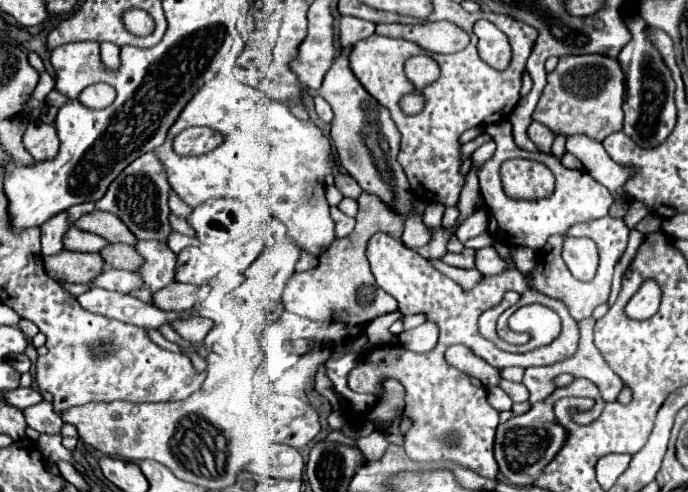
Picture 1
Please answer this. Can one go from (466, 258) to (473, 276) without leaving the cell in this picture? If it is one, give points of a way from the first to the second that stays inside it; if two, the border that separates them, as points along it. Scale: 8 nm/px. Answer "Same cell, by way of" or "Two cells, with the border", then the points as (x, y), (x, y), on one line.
Two cells, with the border (440, 259), (445, 264), (448, 264), (452, 267), (462, 269), (475, 268)

